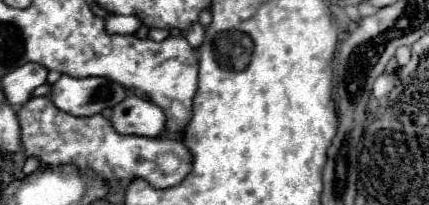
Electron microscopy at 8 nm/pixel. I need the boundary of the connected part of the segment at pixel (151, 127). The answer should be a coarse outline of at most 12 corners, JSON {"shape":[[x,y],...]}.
{"shape":[[127,95],[113,107],[121,135],[159,137],[165,113],[153,101]]}

